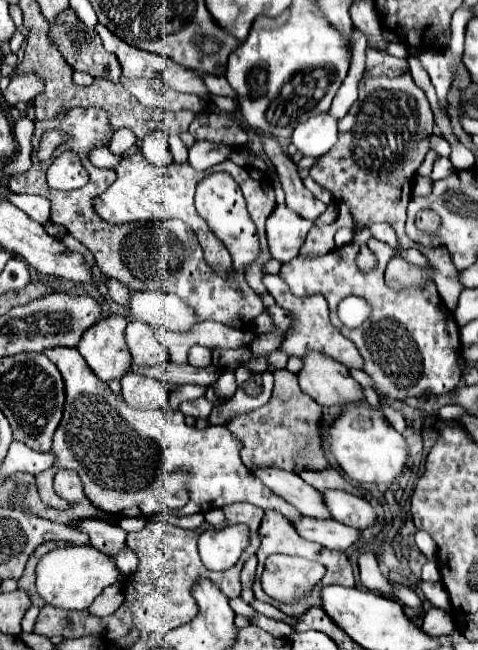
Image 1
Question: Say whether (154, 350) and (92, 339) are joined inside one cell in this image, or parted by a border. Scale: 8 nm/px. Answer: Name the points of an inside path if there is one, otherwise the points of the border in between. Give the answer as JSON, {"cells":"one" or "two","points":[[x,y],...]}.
{"cells":"two","points":[[128,322],[125,330],[124,339],[125,344],[127,345],[127,350],[129,351],[131,357],[132,367]]}

